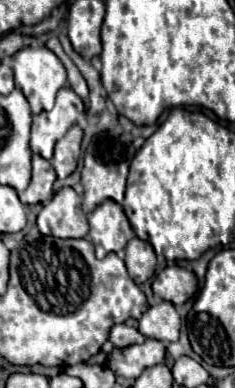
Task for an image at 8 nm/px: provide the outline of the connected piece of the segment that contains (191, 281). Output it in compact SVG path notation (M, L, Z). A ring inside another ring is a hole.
M173 266L161 270L153 280L153 292L161 300L173 302L175 306L185 304L197 292L197 276L185 268Z

